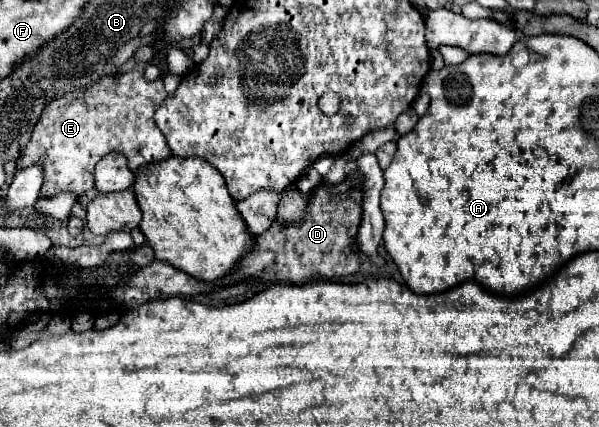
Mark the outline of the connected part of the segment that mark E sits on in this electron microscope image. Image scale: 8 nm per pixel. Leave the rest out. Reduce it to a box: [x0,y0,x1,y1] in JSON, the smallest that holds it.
[16,65,170,197]

